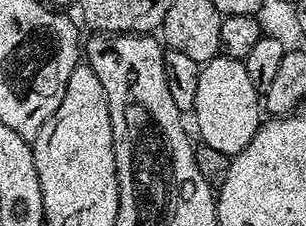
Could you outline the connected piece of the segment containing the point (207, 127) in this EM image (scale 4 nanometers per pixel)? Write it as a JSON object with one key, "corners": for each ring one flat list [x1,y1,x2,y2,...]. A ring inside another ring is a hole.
{"corners":[[222,53,202,66,191,115,192,118,197,118,197,131,201,134,200,142,211,145,211,149,219,149,219,153,232,157,247,146,263,122,263,103,259,98,258,87,253,84,251,77,247,77,247,69,242,60,230,59,228,55]]}

